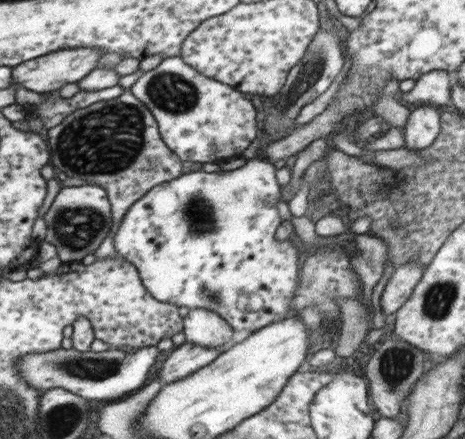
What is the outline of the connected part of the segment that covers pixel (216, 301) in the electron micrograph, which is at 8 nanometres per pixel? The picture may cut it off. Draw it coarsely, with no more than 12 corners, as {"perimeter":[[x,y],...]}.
{"perimeter":[[271,162],[162,182],[114,238],[155,300],[290,312]]}

